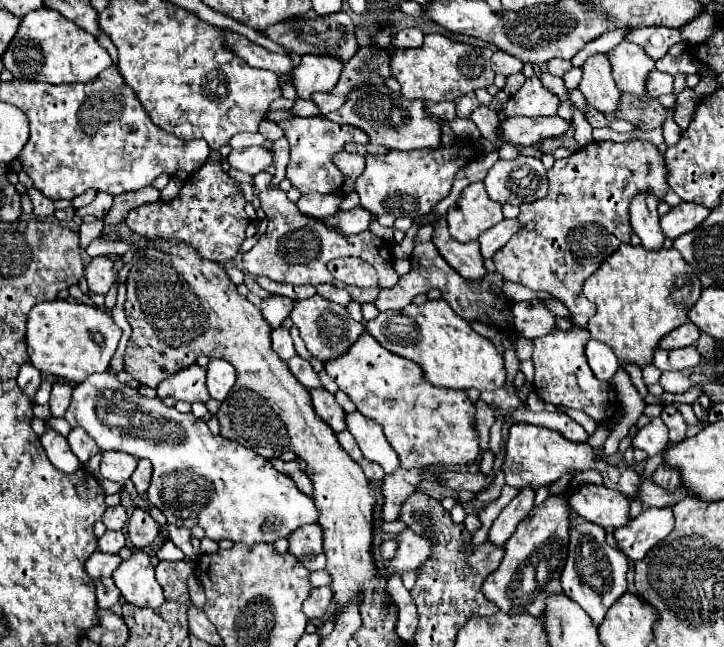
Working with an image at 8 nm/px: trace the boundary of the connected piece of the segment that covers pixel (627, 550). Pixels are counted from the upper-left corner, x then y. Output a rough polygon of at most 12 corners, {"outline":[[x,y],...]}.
{"outline":[[647,508],[613,536],[637,562],[673,530],[671,508]]}

